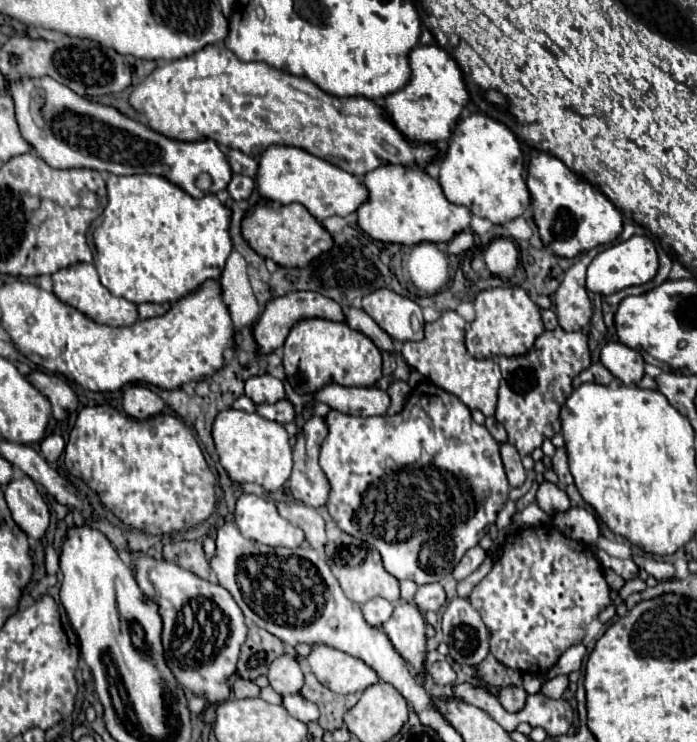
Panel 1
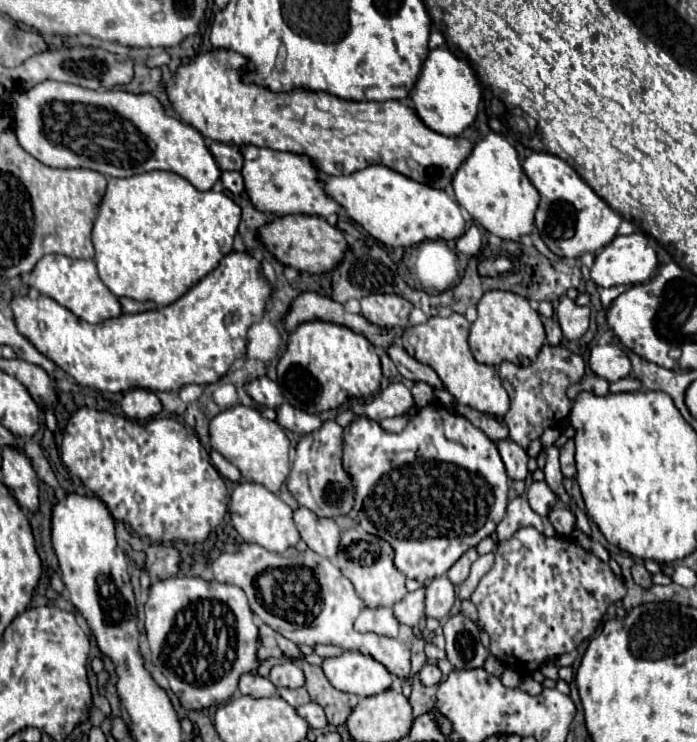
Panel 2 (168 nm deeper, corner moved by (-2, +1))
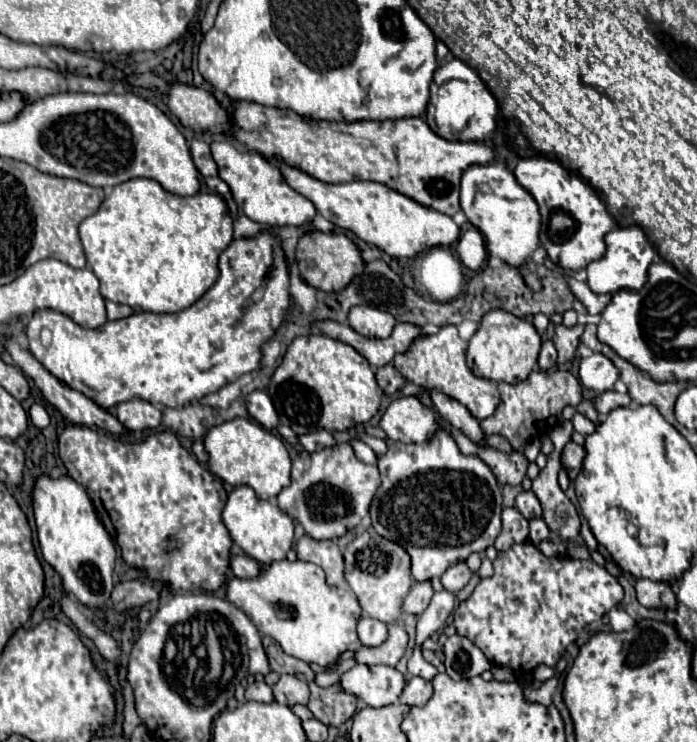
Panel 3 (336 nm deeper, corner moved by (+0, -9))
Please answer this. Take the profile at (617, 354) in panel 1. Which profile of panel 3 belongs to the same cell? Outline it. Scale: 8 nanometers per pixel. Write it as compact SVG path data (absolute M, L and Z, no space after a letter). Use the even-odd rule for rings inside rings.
M592 354L580 360L578 378L586 388L596 392L606 392L612 390L614 382L618 380L618 370L604 354Z

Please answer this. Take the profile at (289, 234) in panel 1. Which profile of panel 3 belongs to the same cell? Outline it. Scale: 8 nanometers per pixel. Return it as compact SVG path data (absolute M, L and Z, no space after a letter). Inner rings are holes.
M324 232L304 234L296 246L296 260L300 266L300 276L310 286L324 290L324 292L340 292L364 268L364 260L360 256L358 246L346 234L334 234L334 232L330 232L330 234L324 234Z

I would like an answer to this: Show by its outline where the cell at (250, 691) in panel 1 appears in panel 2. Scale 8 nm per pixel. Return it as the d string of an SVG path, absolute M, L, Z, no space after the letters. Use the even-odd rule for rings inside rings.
M244 674L240 678L238 690L240 690L240 694L248 694L252 698L266 698L266 696L276 694L274 684L268 678L262 678L258 674Z

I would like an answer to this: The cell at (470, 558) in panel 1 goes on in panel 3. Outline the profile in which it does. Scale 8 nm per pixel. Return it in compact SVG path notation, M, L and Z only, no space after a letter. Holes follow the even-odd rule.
M462 562L462 564L450 566L450 568L440 576L440 582L444 584L444 588L446 588L448 592L454 592L454 594L456 594L456 592L460 592L460 590L468 584L470 576L472 576L470 568L466 566L466 562Z

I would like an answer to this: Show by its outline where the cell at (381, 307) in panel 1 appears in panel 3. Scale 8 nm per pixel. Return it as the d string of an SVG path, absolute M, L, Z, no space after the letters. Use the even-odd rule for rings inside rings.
M354 306L348 312L348 324L362 336L388 338L392 334L396 320L388 312L380 312L370 306Z

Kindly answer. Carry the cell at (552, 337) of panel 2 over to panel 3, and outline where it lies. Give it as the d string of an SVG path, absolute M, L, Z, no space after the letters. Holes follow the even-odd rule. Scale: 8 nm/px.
M548 340L542 344L542 350L540 350L540 356L538 356L538 368L542 372L548 372L550 368L556 366L556 348L554 344Z

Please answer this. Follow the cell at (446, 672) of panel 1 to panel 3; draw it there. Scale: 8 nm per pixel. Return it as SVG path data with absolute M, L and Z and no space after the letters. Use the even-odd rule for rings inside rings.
M410 678L402 696L400 696L400 702L406 704L406 706L422 706L430 700L432 696L432 682L430 680L424 680L424 678Z

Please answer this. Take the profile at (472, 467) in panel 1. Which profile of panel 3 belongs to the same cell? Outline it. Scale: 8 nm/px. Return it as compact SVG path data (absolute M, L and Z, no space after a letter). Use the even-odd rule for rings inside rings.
M440 430L428 444L402 444L390 442L388 452L378 458L378 468L382 474L382 486L378 488L370 518L374 530L404 546L412 558L412 576L418 582L442 576L446 568L464 562L472 552L482 554L494 544L500 534L500 512L502 512L502 492L490 468L476 456L464 456L454 438Z

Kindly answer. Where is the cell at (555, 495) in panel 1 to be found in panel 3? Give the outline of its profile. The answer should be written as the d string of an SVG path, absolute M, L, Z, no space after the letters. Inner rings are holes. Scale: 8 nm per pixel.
M530 490L530 492L520 492L516 496L516 508L518 512L526 518L526 520L532 520L532 518L540 518L542 516L542 508L540 508L540 502L536 498L536 494Z

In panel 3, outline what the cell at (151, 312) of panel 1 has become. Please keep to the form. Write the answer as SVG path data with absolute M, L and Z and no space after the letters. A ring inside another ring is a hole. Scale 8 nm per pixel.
M106 300L106 312L108 312L108 320L120 320L120 318L134 314L134 310L130 306L122 306L122 304L110 302L110 300Z

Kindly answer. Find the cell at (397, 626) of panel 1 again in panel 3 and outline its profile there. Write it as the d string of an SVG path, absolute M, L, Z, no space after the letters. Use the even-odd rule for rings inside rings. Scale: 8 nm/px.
M424 580L422 584L414 582L406 600L404 600L404 612L410 612L410 614L422 614L428 604L430 604L430 598L432 598L434 590L432 590L432 582L430 580Z

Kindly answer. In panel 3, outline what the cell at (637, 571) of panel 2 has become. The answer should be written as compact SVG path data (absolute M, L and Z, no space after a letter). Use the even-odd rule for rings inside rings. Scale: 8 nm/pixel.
M638 580L636 582L636 596L638 602L646 608L666 608L676 610L676 594L672 592L668 582L654 582L654 580Z

